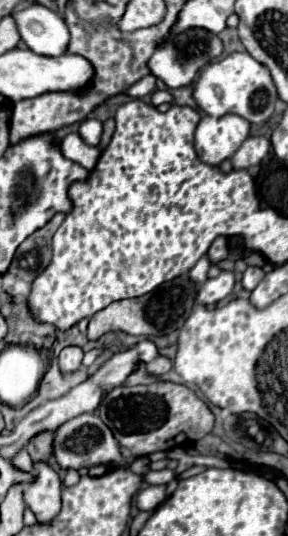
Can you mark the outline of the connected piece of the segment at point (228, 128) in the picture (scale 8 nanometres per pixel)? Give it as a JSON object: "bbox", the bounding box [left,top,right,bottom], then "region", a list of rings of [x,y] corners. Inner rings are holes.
{"bbox":[194,114,250,166],"region":[[[226,114],[224,118],[202,116],[196,128],[194,148],[202,162],[220,166],[226,158],[232,158],[248,134],[250,124],[236,114]]]}

